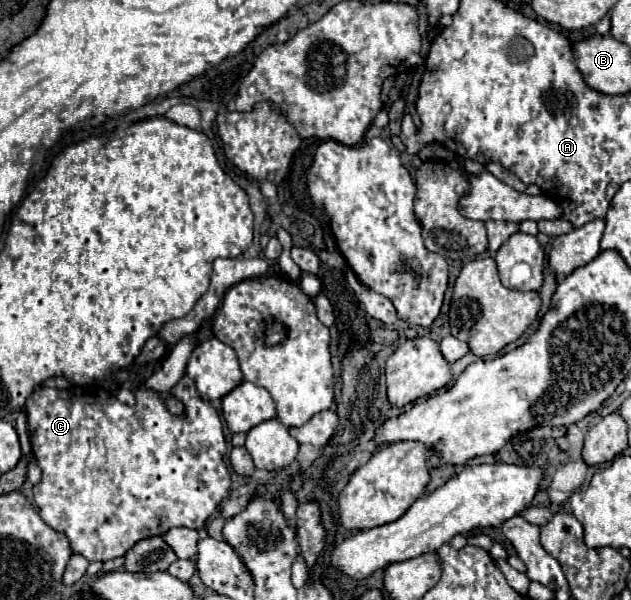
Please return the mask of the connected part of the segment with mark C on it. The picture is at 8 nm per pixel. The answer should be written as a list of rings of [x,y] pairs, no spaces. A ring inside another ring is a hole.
[[[185,374],[177,386],[167,392],[167,394],[159,394],[159,392],[153,392],[153,390],[147,390],[145,386],[141,386],[137,392],[135,392],[135,406],[127,406],[127,404],[121,404],[109,390],[105,388],[99,388],[99,386],[69,386],[65,390],[59,390],[59,388],[47,388],[47,386],[41,386],[33,392],[33,396],[27,400],[27,424],[29,424],[29,436],[31,436],[31,446],[33,446],[33,454],[37,458],[37,464],[43,472],[41,476],[41,482],[33,486],[33,500],[35,504],[39,506],[39,514],[43,518],[43,522],[63,534],[67,534],[69,538],[69,544],[73,548],[73,552],[77,554],[83,554],[89,562],[93,560],[111,560],[111,558],[117,558],[117,556],[123,556],[133,544],[137,544],[139,540],[143,538],[151,538],[151,536],[163,536],[167,530],[175,528],[175,526],[185,526],[185,528],[193,528],[193,530],[203,530],[205,528],[205,522],[209,518],[209,514],[219,506],[219,502],[223,498],[229,496],[229,470],[223,462],[223,454],[227,450],[225,446],[225,436],[223,436],[223,424],[219,420],[219,414],[217,410],[213,408],[211,402],[207,400],[201,400],[197,396],[197,390],[195,390],[195,384],[193,380]],[[167,396],[175,396],[179,398],[183,404],[185,404],[185,410],[187,414],[183,418],[179,416],[171,416],[171,412],[167,412],[163,400]]]

